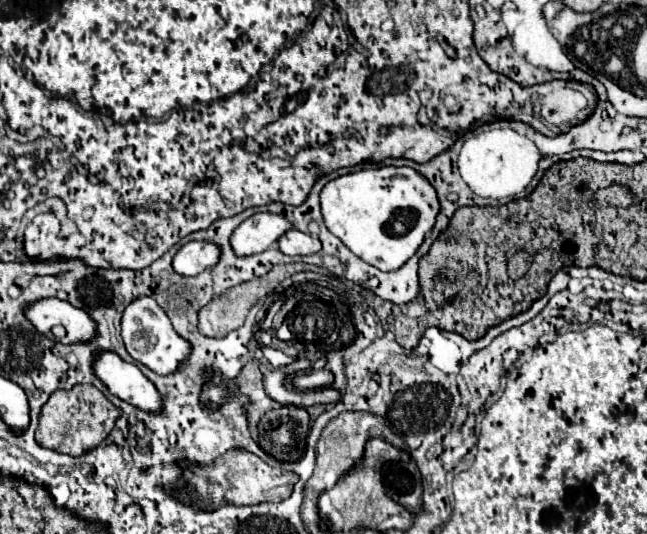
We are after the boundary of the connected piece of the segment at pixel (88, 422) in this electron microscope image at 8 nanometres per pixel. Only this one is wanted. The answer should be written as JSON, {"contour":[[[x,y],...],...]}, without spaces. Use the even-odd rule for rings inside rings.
{"contour":[[[79,384],[73,390],[55,390],[49,400],[41,408],[39,426],[35,432],[37,442],[47,442],[51,450],[77,450],[77,456],[95,448],[105,440],[105,428],[115,426],[115,416],[111,416],[111,408],[115,408],[97,388],[91,384]],[[61,428],[73,428],[73,444],[65,444],[61,438]]]}

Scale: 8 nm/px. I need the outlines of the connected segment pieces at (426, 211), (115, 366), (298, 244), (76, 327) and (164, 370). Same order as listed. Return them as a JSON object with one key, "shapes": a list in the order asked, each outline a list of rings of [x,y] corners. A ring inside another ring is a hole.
{"shapes":[[[[375,168],[339,176],[319,192],[325,226],[355,256],[367,264],[393,272],[401,268],[421,246],[439,214],[433,186],[413,168]]],[[[99,352],[91,364],[93,374],[107,386],[107,390],[145,412],[159,412],[163,400],[157,388],[141,374],[135,364],[121,360],[115,352]]],[[[295,228],[285,232],[285,236],[281,236],[281,240],[277,240],[277,246],[287,256],[305,256],[305,254],[315,254],[321,250],[321,242],[317,238],[313,238],[305,232],[299,232]]],[[[43,298],[27,304],[25,316],[41,334],[61,344],[87,342],[95,336],[95,322],[91,320],[91,316],[85,310],[75,308],[59,298]],[[53,326],[63,326],[65,336],[55,338],[51,332]]],[[[141,296],[141,298],[133,300],[123,310],[121,336],[123,336],[127,352],[137,362],[145,364],[149,370],[153,370],[157,374],[171,374],[171,372],[175,372],[177,366],[181,364],[181,360],[187,358],[187,354],[191,352],[191,344],[187,340],[183,340],[181,336],[175,334],[175,330],[171,328],[171,322],[167,318],[167,314],[149,296]]]]}

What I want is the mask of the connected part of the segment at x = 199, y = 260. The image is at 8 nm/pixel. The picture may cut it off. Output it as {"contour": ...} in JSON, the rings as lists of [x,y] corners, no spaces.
{"contour":[[[187,242],[173,256],[173,270],[181,276],[197,276],[219,262],[219,248],[209,242]]]}

